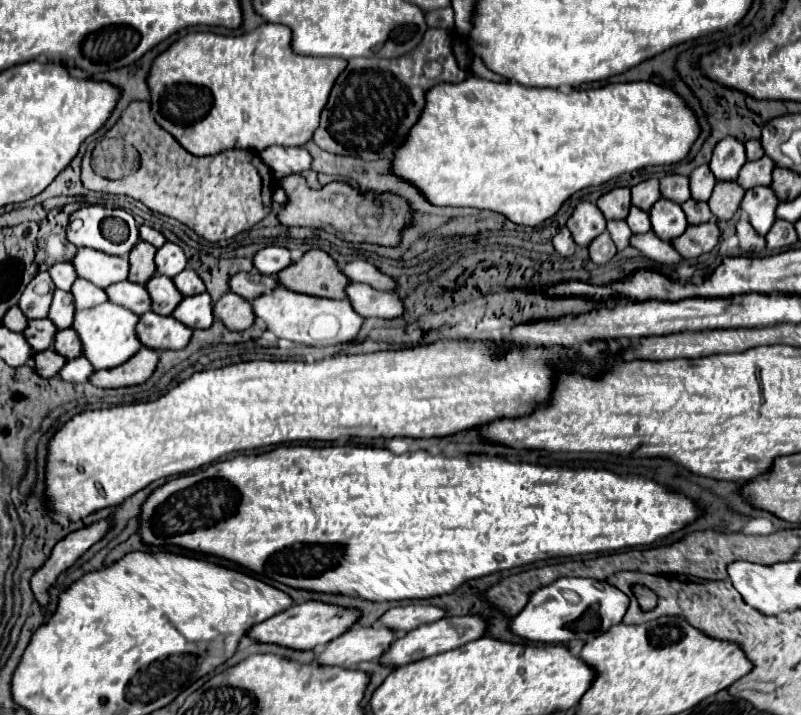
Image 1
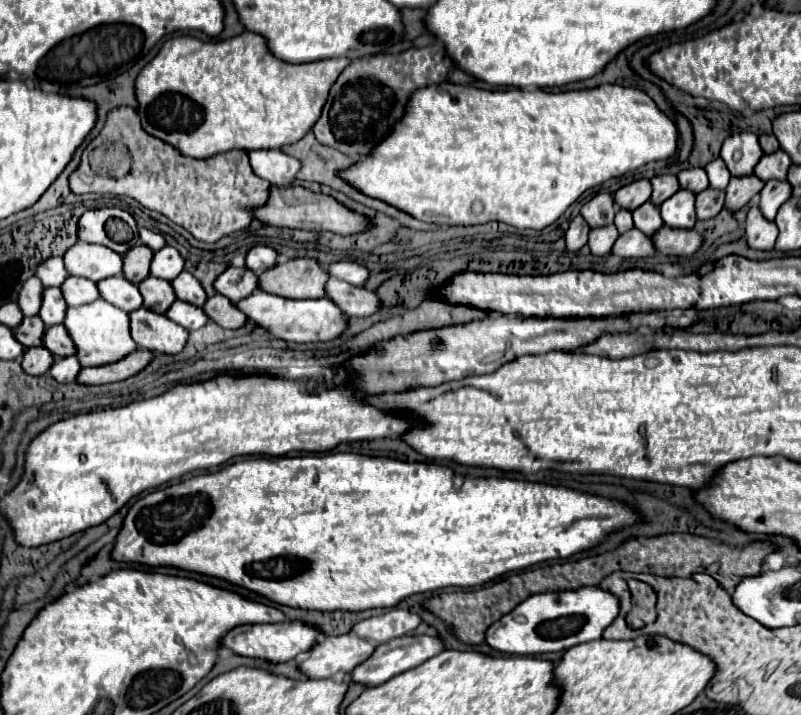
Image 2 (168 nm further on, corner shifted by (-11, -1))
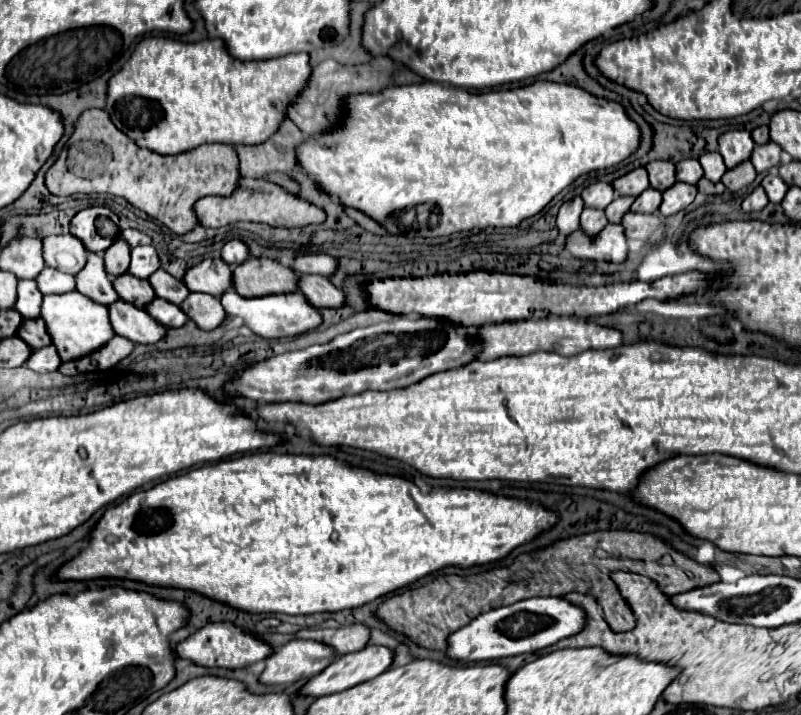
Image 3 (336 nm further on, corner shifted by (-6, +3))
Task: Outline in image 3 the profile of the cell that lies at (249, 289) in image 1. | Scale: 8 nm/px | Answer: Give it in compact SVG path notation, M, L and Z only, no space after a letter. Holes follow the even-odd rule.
M206 258L186 272L184 284L190 292L206 292L220 298L228 288L232 288L232 276L232 268L224 260Z

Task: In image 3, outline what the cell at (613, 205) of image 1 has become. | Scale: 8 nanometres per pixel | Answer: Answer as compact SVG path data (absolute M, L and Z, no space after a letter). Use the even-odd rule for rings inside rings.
M636 168L632 172L628 172L626 176L618 178L612 182L614 190L618 196L640 196L646 188L650 188L648 184L648 174L646 174L646 168Z

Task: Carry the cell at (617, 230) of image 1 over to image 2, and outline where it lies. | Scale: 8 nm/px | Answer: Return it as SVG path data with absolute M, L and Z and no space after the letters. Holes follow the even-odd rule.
M619 208L619 210L617 210L617 214L615 214L615 226L617 226L617 230L619 230L621 234L623 234L623 232L627 232L629 228L633 228L631 212L629 212L629 210Z

